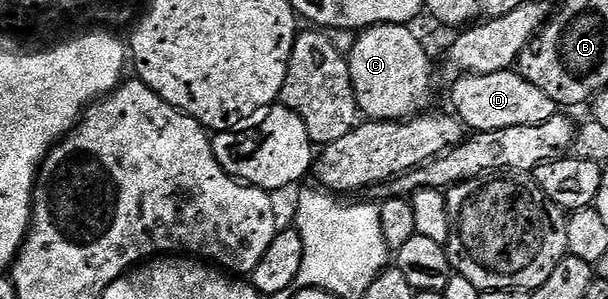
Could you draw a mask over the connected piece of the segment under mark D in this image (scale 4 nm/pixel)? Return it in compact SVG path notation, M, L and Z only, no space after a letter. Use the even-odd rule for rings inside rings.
M503 69L497 73L466 73L457 78L452 85L451 108L455 116L459 117L472 133L502 131L506 127L534 127L538 123L546 123L546 119L557 116L558 106L554 103L554 99L550 99L546 91L534 87L534 83L530 83L518 71Z

